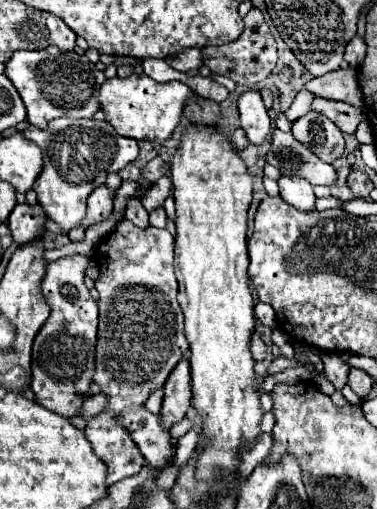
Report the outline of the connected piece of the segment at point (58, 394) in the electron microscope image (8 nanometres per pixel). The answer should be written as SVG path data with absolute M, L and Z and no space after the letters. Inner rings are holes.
M72 254L58 258L46 266L40 288L46 292L50 316L38 330L32 348L32 384L36 402L60 416L76 416L82 394L88 392L94 370L94 348L98 328L98 304L84 286L84 272L90 264L88 256ZM64 288L64 296L62 296Z

